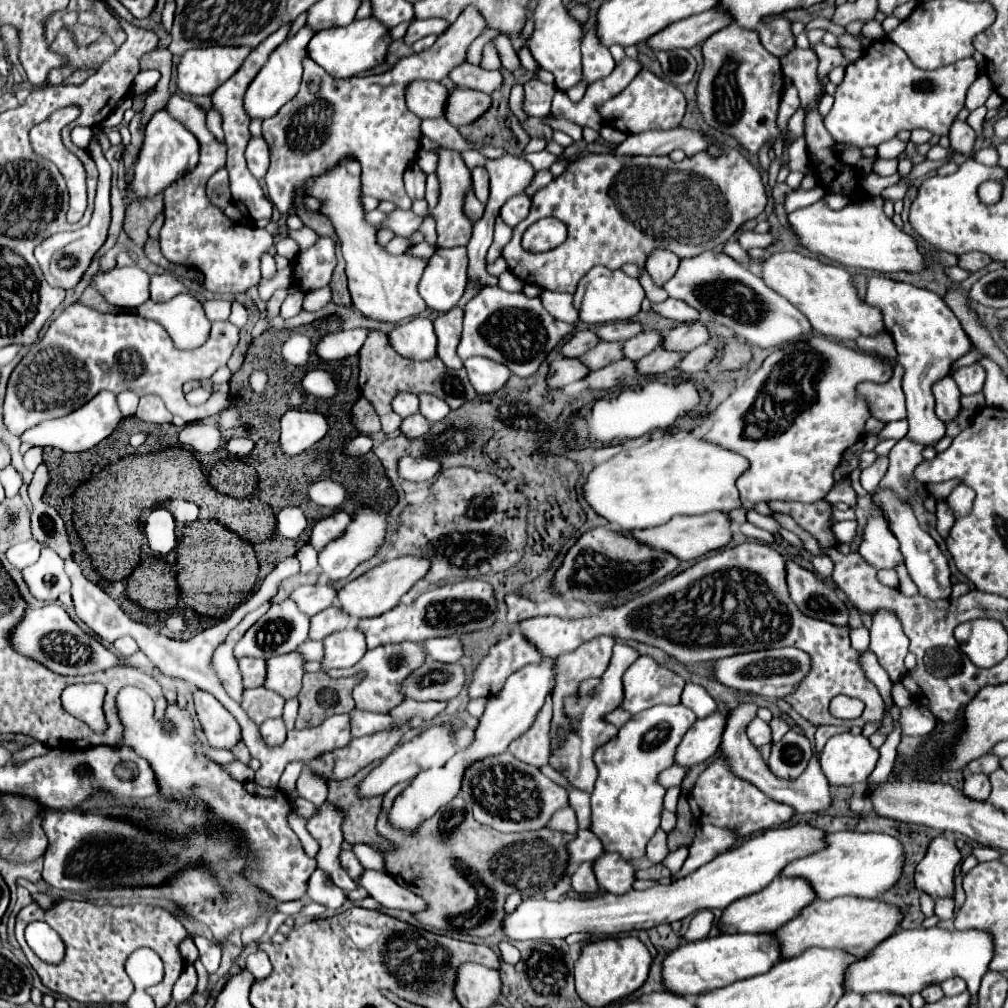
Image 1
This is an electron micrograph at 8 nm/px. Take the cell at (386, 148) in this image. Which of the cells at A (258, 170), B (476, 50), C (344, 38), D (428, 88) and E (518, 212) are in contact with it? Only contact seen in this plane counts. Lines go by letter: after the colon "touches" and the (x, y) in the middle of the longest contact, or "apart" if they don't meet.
A: touches (268, 155)
B: touches (471, 43)
C: touches (330, 74)
D: touches (405, 95)
E: apart

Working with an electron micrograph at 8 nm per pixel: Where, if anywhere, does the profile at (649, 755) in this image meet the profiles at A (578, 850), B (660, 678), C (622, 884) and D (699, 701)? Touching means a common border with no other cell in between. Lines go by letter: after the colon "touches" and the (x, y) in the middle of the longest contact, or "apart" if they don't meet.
A: touches (597, 838)
B: touches (655, 705)
C: touches (620, 855)
D: touches (689, 708)

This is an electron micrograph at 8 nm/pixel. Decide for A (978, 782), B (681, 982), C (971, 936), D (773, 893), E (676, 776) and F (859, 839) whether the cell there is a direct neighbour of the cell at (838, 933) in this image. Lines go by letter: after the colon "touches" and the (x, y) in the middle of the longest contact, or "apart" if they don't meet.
A: apart
B: touches (777, 944)
C: touches (877, 944)
D: touches (792, 916)
E: apart
F: touches (846, 896)

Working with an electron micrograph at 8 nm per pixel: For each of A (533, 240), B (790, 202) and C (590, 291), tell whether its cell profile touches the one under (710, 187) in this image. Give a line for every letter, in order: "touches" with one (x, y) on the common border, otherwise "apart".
A: touches (535, 222)
B: apart
C: touches (592, 268)

